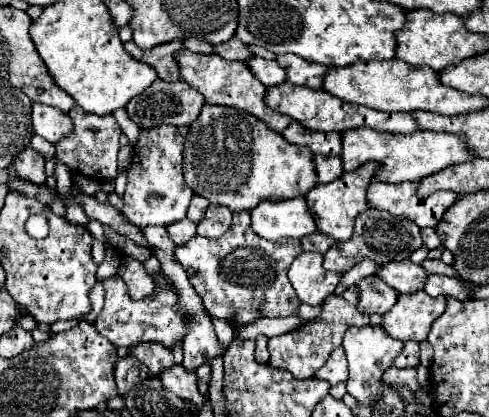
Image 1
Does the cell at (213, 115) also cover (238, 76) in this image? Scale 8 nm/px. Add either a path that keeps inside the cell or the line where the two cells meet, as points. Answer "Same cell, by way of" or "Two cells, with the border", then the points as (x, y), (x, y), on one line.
Two cells, with the border (205, 105), (229, 106), (230, 108), (243, 110), (245, 113), (252, 114), (252, 116), (267, 124), (268, 128), (271, 128), (274, 132), (282, 133)

